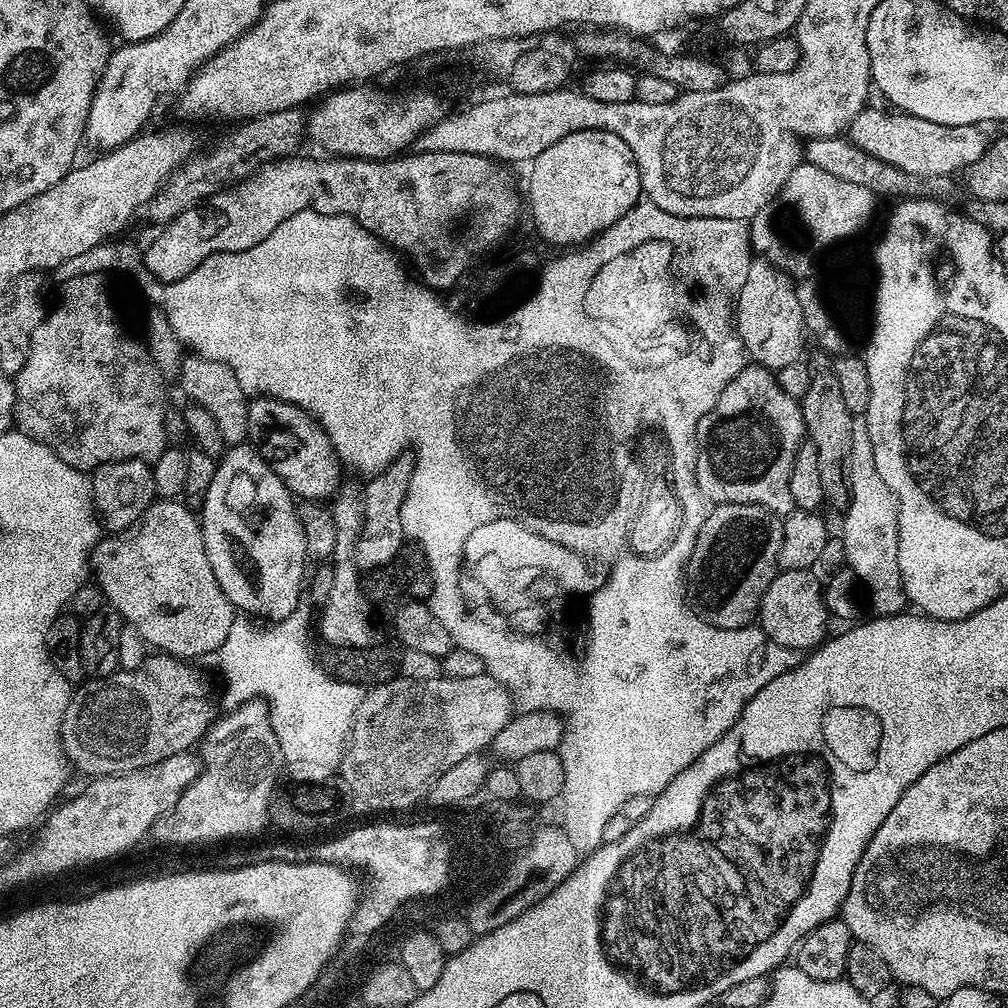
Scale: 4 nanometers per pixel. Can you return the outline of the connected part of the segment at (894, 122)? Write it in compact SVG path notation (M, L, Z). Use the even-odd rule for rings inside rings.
M866 106L852 119L850 139L866 154L874 154L898 170L906 170L919 176L945 178L951 172L966 170L978 160L988 148L989 137L980 133L975 124L939 124L921 116L909 116L899 110L887 110Z

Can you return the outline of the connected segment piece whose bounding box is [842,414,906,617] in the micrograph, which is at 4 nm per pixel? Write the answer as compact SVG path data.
M856 414L852 418L852 429L854 430L854 446L850 446L850 462L852 465L848 467L848 483L852 485L852 501L848 503L848 511L843 513L844 533L842 539L844 542L844 558L847 567L852 569L852 573L856 575L857 580L865 589L872 591L872 604L876 607L875 615L879 616L898 616L905 611L906 597L904 594L904 584L900 581L900 571L898 570L898 504L896 496L890 490L890 486L886 486L886 482L882 482L882 474L878 474L878 466L874 466L874 446L870 442L870 434L868 433L868 422L863 415Z

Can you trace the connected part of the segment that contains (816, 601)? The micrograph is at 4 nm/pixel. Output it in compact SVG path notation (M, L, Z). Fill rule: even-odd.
M786 568L777 571L776 577L770 582L770 586L760 603L758 624L774 642L793 650L812 650L825 639L826 633L824 631L828 628L830 617L828 607L824 605L822 580L821 577L816 577L816 574L812 570L790 570Z

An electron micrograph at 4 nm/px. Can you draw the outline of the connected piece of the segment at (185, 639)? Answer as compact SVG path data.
M176 498L157 499L144 511L144 518L135 530L129 531L127 534L105 535L96 545L96 550L92 553L91 563L94 565L95 583L99 584L100 589L103 590L105 601L119 612L120 618L125 624L133 624L138 630L138 634L142 634L142 638L153 649L159 650L166 656L179 656L185 662L195 661L195 656L208 656L211 652L212 655L219 653L222 642L226 642L226 638L230 634L234 609L226 598L222 586L218 586L218 578L214 578L214 570L210 566L210 558L206 554L206 546L204 545L204 529L197 513L189 508L187 503Z

